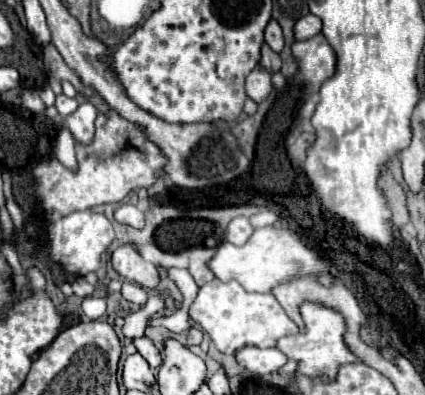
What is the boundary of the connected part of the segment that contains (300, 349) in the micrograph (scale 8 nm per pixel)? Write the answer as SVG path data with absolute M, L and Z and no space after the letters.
M304 303L300 307L302 317L306 321L306 333L298 333L298 335L288 335L284 339L278 341L278 349L288 357L288 359L296 359L300 363L298 367L298 375L306 375L306 377L318 377L324 375L328 379L336 377L336 369L340 365L358 361L356 357L352 357L352 353L348 351L346 343L344 343L344 317L340 313L336 313L334 309L324 309L322 305L316 303Z

